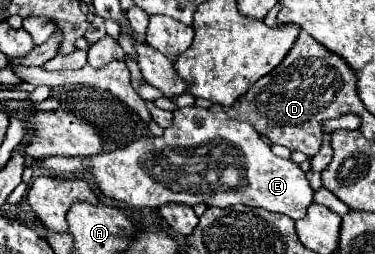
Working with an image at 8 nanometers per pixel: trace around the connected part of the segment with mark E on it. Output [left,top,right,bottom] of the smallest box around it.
[36,104,314,220]

